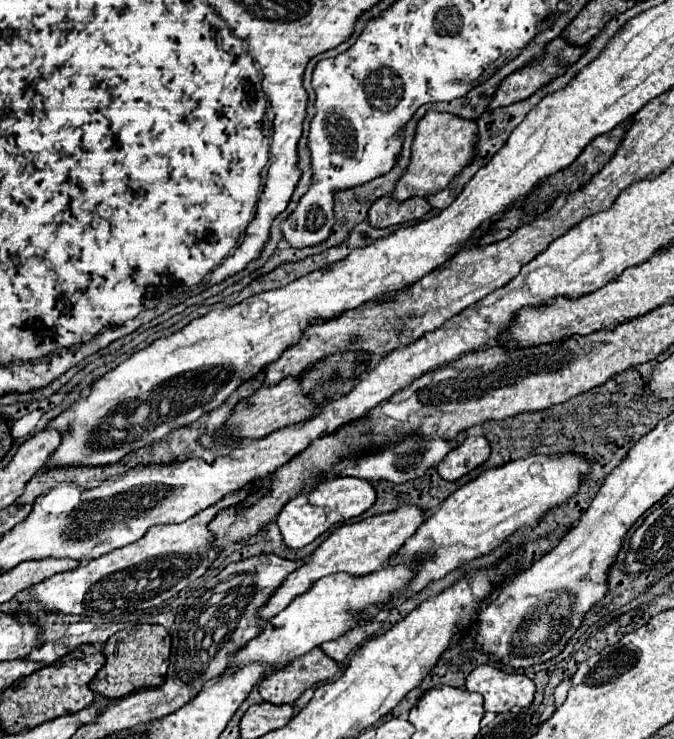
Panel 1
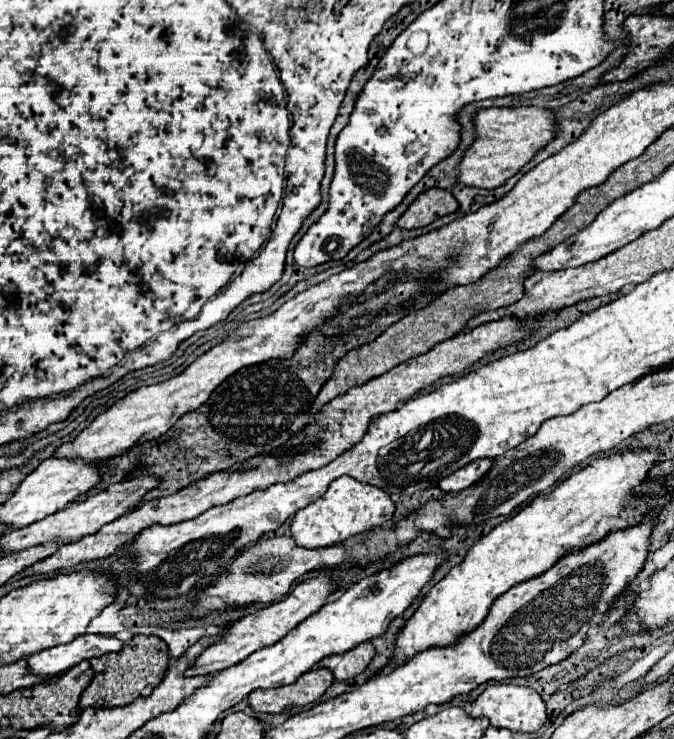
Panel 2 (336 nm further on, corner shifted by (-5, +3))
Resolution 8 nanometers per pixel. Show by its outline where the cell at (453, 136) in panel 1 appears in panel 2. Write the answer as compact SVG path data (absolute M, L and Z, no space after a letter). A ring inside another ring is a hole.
M490 107L478 109L474 113L476 139L464 151L456 171L458 183L478 189L496 189L504 185L522 165L526 165L538 149L554 137L554 127L550 125L550 111L540 107Z

